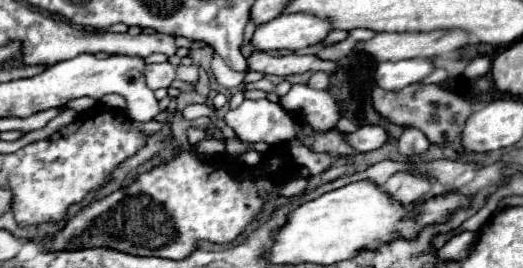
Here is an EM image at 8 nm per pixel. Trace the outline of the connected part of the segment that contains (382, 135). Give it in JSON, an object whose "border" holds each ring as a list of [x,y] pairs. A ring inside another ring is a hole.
{"border":[[[364,125],[356,133],[348,133],[348,143],[358,153],[380,149],[386,141],[388,141],[388,133],[380,125]]]}

